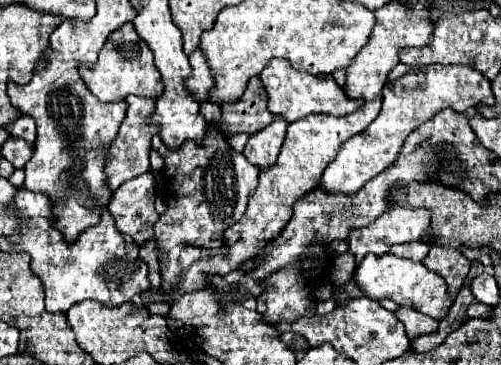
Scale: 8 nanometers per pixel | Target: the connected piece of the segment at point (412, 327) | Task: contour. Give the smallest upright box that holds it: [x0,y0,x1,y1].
[395,306,439,338]

